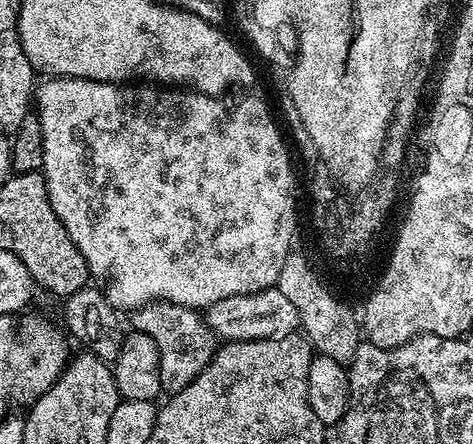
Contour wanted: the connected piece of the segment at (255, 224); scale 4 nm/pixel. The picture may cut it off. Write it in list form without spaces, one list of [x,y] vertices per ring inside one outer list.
[[[52,76],[35,87],[34,113],[42,128],[42,173],[50,208],[54,208],[66,232],[70,232],[70,240],[74,240],[78,252],[82,252],[91,281],[103,291],[105,300],[117,312],[138,310],[151,302],[182,304],[203,311],[214,304],[214,300],[271,290],[276,285],[282,264],[293,249],[292,237],[296,234],[296,178],[292,175],[292,162],[288,159],[284,138],[262,99],[244,98],[237,106],[223,106],[220,101],[219,97],[199,94],[191,88],[99,82],[85,78]]]

